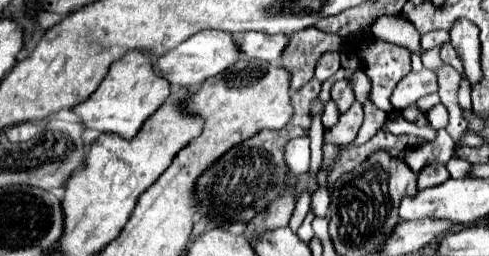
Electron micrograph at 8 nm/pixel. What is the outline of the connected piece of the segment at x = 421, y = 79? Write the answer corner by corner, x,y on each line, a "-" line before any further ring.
423,69
419,73
409,73
405,75
393,95
391,95
391,105
393,109
405,109
409,105
413,105
417,99
429,95
429,93
437,93
439,91
439,85
437,85
437,75
429,69

